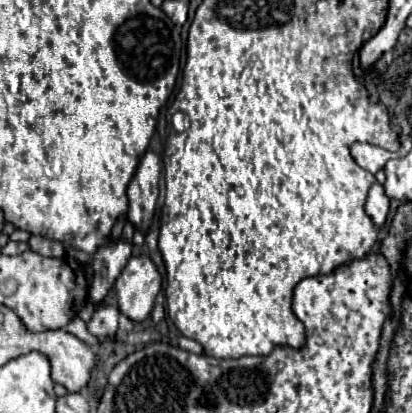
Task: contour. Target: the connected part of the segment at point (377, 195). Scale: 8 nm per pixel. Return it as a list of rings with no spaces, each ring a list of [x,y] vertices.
[[[371,188],[367,194],[367,202],[365,202],[365,212],[367,216],[375,222],[375,230],[383,230],[385,220],[387,220],[387,212],[389,212],[389,198],[385,196],[383,188]]]

